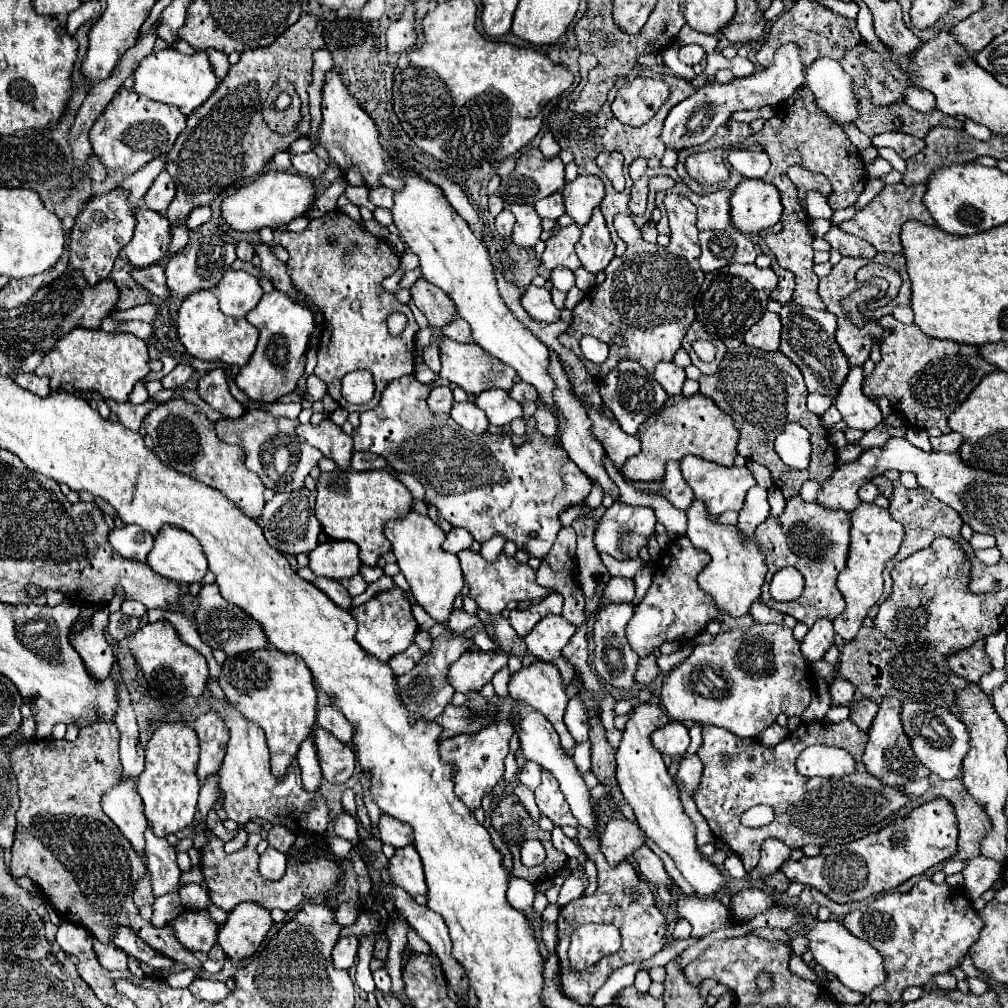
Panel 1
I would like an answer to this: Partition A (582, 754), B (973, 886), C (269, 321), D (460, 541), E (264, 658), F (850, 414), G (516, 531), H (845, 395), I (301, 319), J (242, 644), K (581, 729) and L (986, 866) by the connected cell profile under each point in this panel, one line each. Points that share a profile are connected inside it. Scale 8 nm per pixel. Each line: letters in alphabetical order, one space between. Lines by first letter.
A
B L
C I
D
E
F H
G
J
K

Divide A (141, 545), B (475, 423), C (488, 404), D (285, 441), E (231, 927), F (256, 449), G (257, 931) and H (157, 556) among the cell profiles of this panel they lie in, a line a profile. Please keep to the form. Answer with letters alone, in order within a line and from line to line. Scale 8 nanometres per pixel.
A
B
C
D F
E G
H

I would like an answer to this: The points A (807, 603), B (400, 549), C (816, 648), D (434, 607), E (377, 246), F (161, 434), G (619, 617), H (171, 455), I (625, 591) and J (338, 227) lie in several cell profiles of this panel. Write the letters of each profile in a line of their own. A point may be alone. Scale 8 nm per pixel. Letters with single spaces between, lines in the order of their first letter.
A
B D
C
E J
F H
G
I

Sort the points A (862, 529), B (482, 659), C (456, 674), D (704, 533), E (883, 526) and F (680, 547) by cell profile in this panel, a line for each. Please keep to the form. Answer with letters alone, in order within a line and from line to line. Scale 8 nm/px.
A E
B C
D
F

